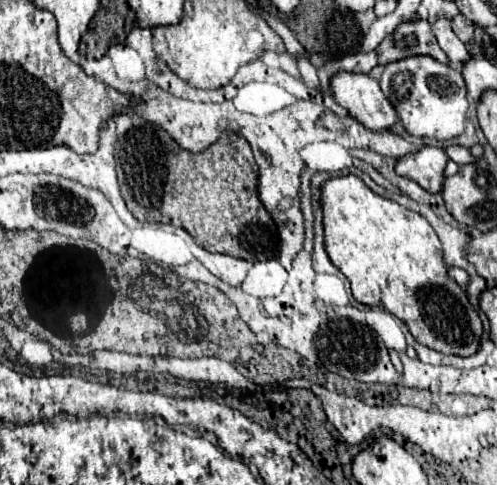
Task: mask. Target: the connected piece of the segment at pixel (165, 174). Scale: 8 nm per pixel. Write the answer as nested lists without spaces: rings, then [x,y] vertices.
[[[114,115],[114,123],[118,135],[118,181],[124,201],[138,221],[160,221],[184,227],[200,247],[240,259],[270,259],[274,257],[274,249],[278,253],[278,231],[274,231],[274,219],[262,203],[258,225],[258,165],[252,157],[248,141],[242,135],[236,135],[234,131],[224,131],[212,147],[202,153],[192,153],[178,147],[178,143],[162,127],[148,123],[138,115]]]

